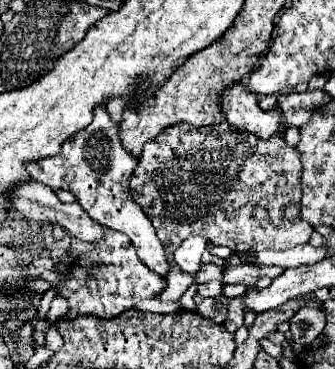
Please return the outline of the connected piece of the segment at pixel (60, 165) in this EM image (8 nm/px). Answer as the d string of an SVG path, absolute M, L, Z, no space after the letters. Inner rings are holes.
M99 106L95 110L93 122L85 130L75 134L75 138L67 140L59 156L51 156L35 164L29 164L27 170L31 178L37 182L43 182L51 188L63 188L73 192L79 204L83 206L83 210L95 222L127 234L133 246L137 248L141 262L145 262L157 274L165 276L169 270L165 250L153 230L153 224L149 222L149 218L145 218L145 212L141 210L141 206L137 206L137 202L133 202L129 194L129 178L133 176L135 166L137 166L137 158L131 156L121 146L117 124L109 118L105 106Z

